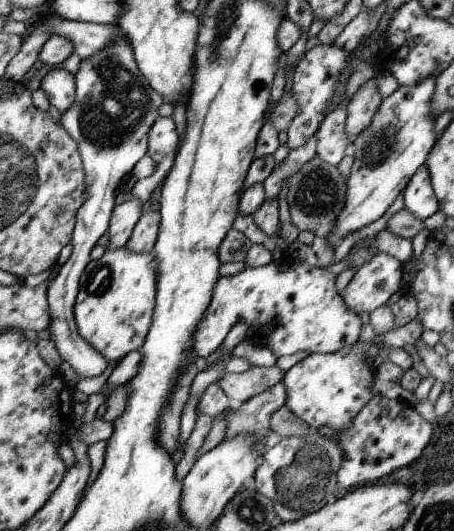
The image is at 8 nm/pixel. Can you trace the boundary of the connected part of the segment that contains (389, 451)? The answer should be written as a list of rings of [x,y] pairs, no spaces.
[[[363,324],[359,340],[351,347],[343,348],[335,353],[310,353],[304,360],[295,364],[283,376],[286,387],[286,408],[299,419],[308,423],[312,429],[319,430],[320,435],[336,436],[345,452],[342,464],[337,472],[337,484],[340,488],[349,490],[355,487],[371,485],[380,482],[391,472],[404,468],[420,458],[421,452],[428,446],[433,431],[433,424],[426,421],[414,407],[414,401],[404,394],[398,399],[387,399],[371,392],[374,380],[374,371],[364,362],[365,352],[376,335],[373,326]]]

